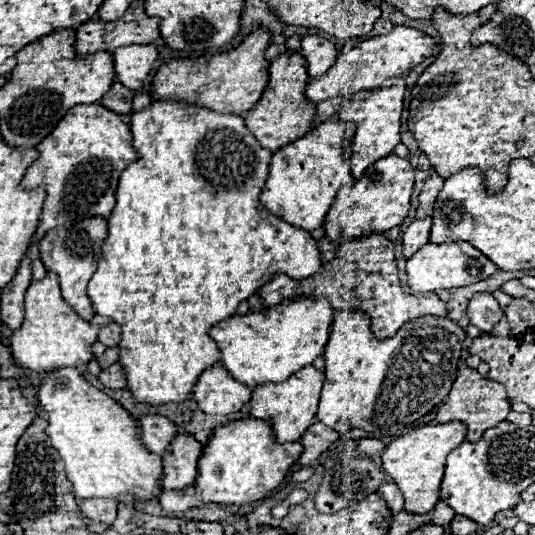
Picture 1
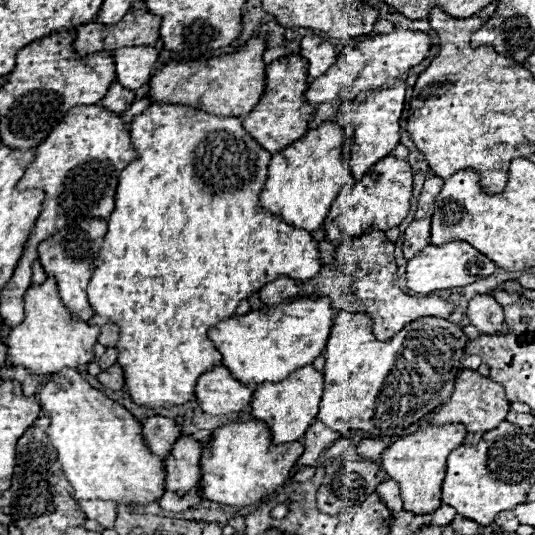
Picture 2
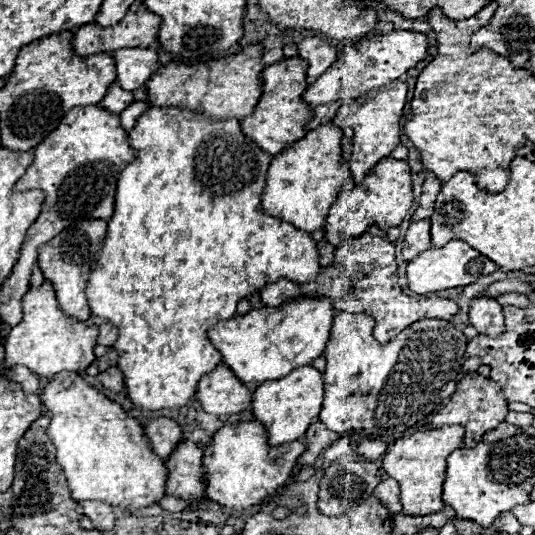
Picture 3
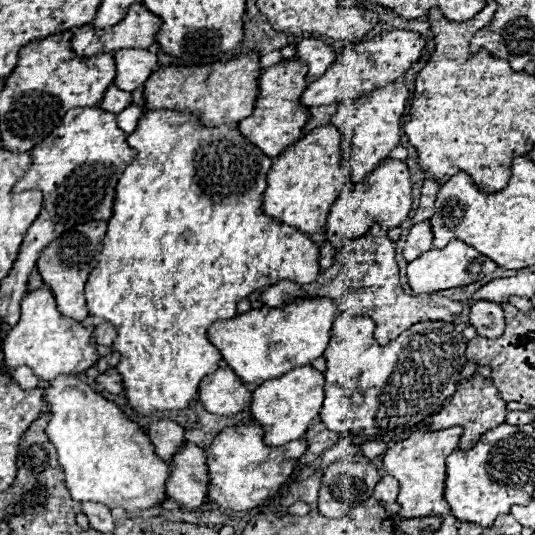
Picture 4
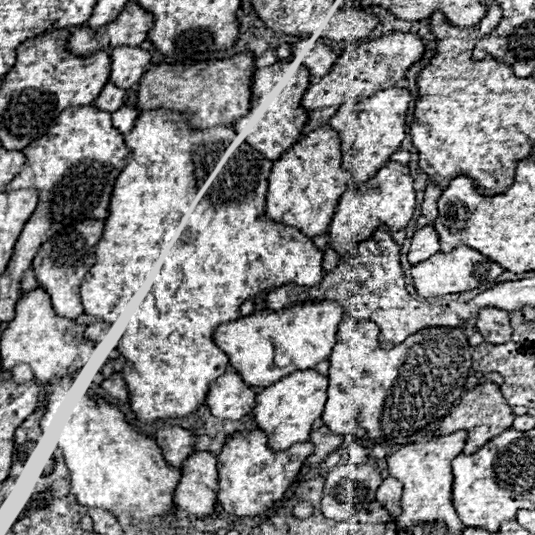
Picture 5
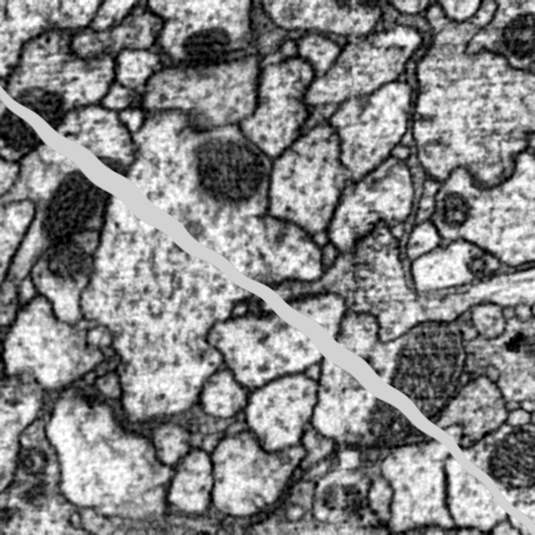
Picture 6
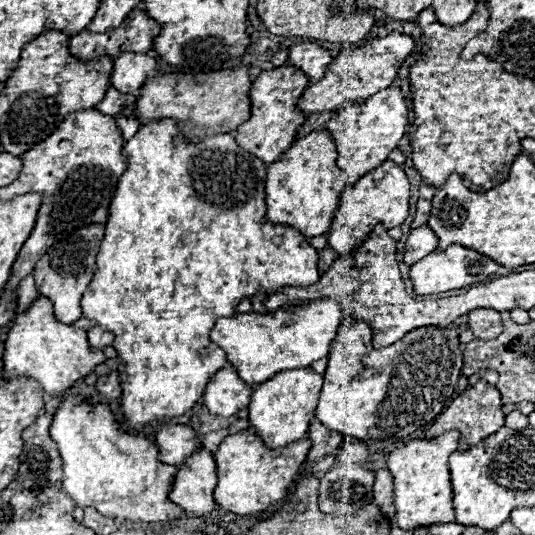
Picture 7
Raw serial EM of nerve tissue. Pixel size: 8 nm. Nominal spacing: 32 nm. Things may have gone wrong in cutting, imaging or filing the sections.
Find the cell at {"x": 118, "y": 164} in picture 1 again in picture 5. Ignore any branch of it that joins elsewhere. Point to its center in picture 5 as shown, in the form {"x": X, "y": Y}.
{"x": 73, "y": 165}

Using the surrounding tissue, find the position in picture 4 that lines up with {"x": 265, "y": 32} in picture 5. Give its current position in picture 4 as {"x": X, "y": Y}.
{"x": 269, "y": 35}

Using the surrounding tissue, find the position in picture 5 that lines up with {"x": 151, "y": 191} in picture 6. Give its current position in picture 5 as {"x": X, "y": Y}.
{"x": 144, "y": 197}

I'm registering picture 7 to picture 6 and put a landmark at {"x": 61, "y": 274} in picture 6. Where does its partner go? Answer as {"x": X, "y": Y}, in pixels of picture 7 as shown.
{"x": 65, "y": 270}

